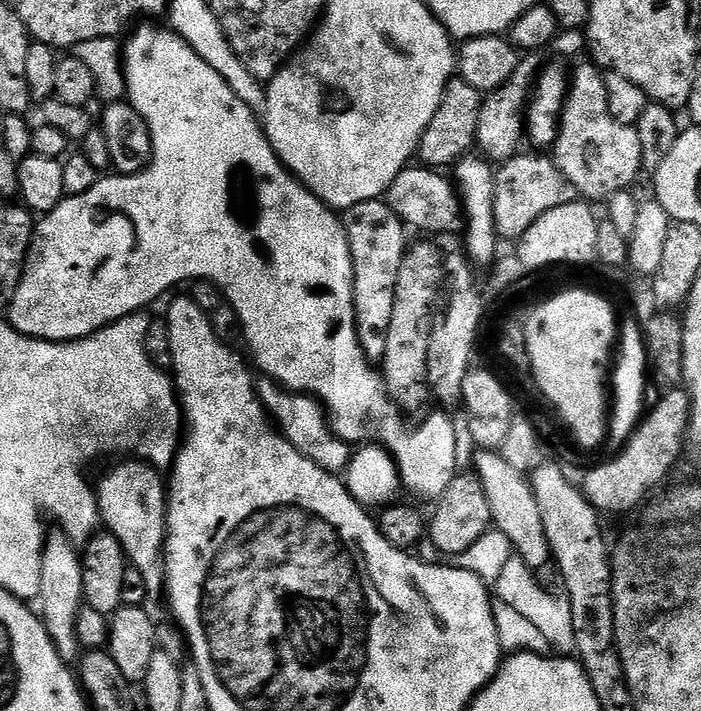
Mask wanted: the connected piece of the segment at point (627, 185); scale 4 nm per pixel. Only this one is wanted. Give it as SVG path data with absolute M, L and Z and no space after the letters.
M591 62L580 64L570 76L570 87L563 101L560 128L550 149L558 170L585 201L607 201L609 196L631 189L636 175L642 172L642 142L638 142L635 127L614 122L610 102L606 102L604 72Z

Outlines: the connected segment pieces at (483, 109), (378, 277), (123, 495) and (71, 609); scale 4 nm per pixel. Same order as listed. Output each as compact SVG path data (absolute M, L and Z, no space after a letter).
M525 53L517 61L515 70L507 82L498 87L496 91L487 93L481 101L476 146L489 161L501 164L517 155L520 140L522 144L524 138L526 107L530 99L530 89L543 69L542 59L544 58L541 53Z
M383 199L358 202L358 206L343 213L342 223L352 255L352 289L360 342L367 356L380 358L384 355L390 314L394 314L398 270L406 255L406 225Z
M128 458L120 462L120 472L105 471L100 488L95 489L96 504L100 508L103 527L122 542L128 563L142 574L149 597L163 597L164 539L168 537L168 488L161 469L153 468L147 460Z
M63 530L55 531L49 531L44 542L38 612L44 621L44 629L50 634L58 654L64 659L65 664L72 666L82 655L82 645L76 634L78 614L84 604L82 556L77 545Z

